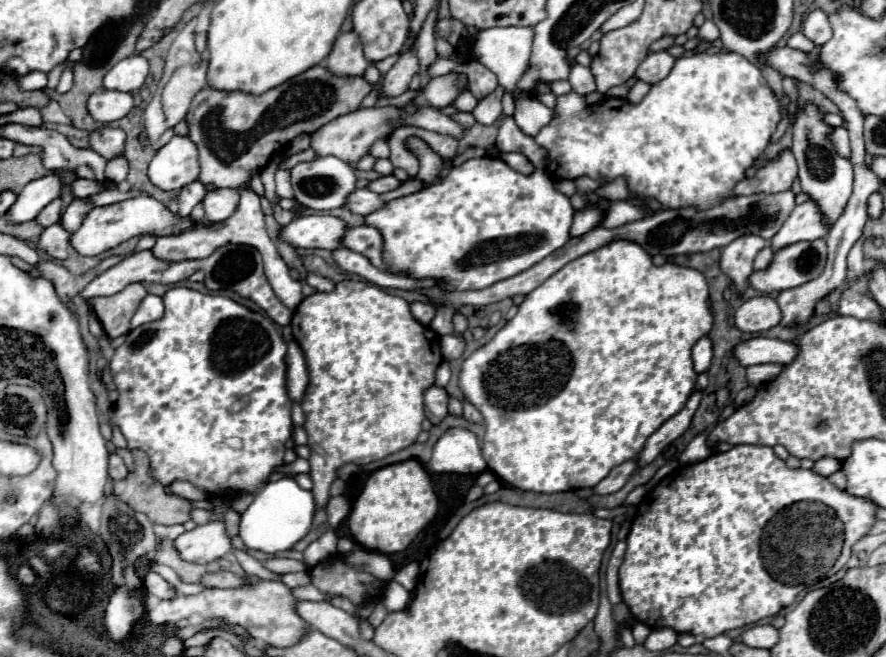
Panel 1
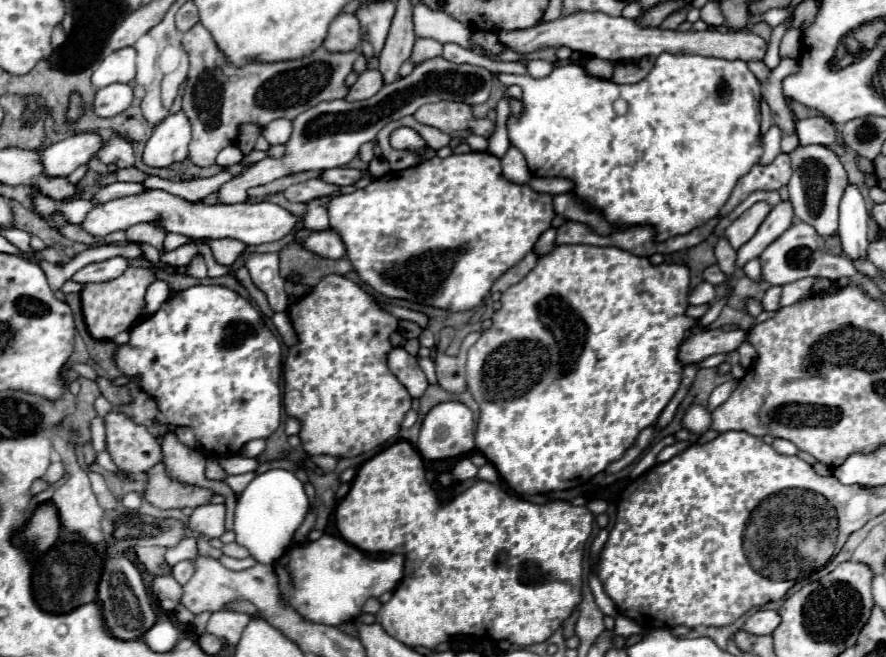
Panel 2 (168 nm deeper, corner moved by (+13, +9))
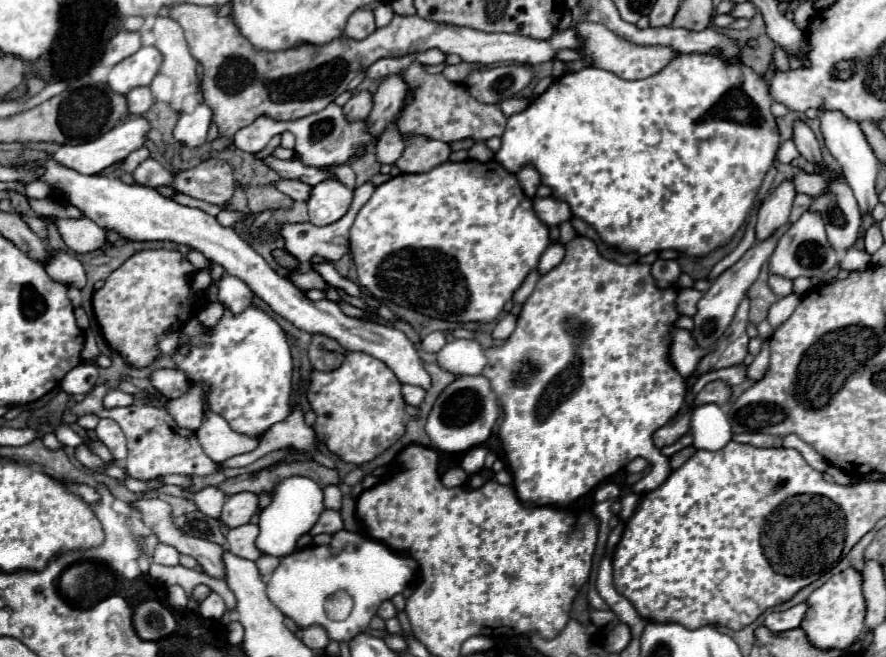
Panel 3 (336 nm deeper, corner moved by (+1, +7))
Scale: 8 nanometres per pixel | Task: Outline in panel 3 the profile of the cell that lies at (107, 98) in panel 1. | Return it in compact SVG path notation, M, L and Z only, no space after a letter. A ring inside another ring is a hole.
M133 88L127 96L127 108L129 108L129 114L135 114L135 116L141 116L145 114L151 104L153 104L153 94L149 88Z

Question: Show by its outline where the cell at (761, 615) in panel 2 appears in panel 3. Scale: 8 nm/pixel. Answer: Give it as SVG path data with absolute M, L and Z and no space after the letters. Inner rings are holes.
M805 602L803 604L797 604L785 612L771 612L767 614L765 618L765 626L771 630L771 632L785 632L785 630L791 630L791 628L799 628L803 616L805 616Z

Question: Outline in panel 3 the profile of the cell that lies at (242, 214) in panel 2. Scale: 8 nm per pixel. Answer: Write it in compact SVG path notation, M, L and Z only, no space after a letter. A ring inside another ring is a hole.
M223 208L223 210L219 212L219 216L217 216L217 218L219 218L219 224L221 224L221 226L227 226L227 228L229 228L229 226L235 226L235 224L243 218L243 214L241 214L241 212L237 212L237 210Z

